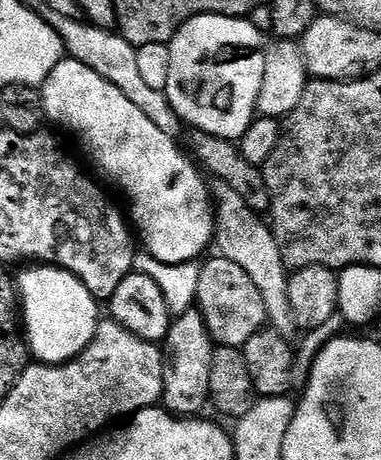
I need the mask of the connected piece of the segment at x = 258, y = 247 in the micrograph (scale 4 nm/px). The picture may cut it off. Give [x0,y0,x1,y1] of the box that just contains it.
[210,181,297,340]

